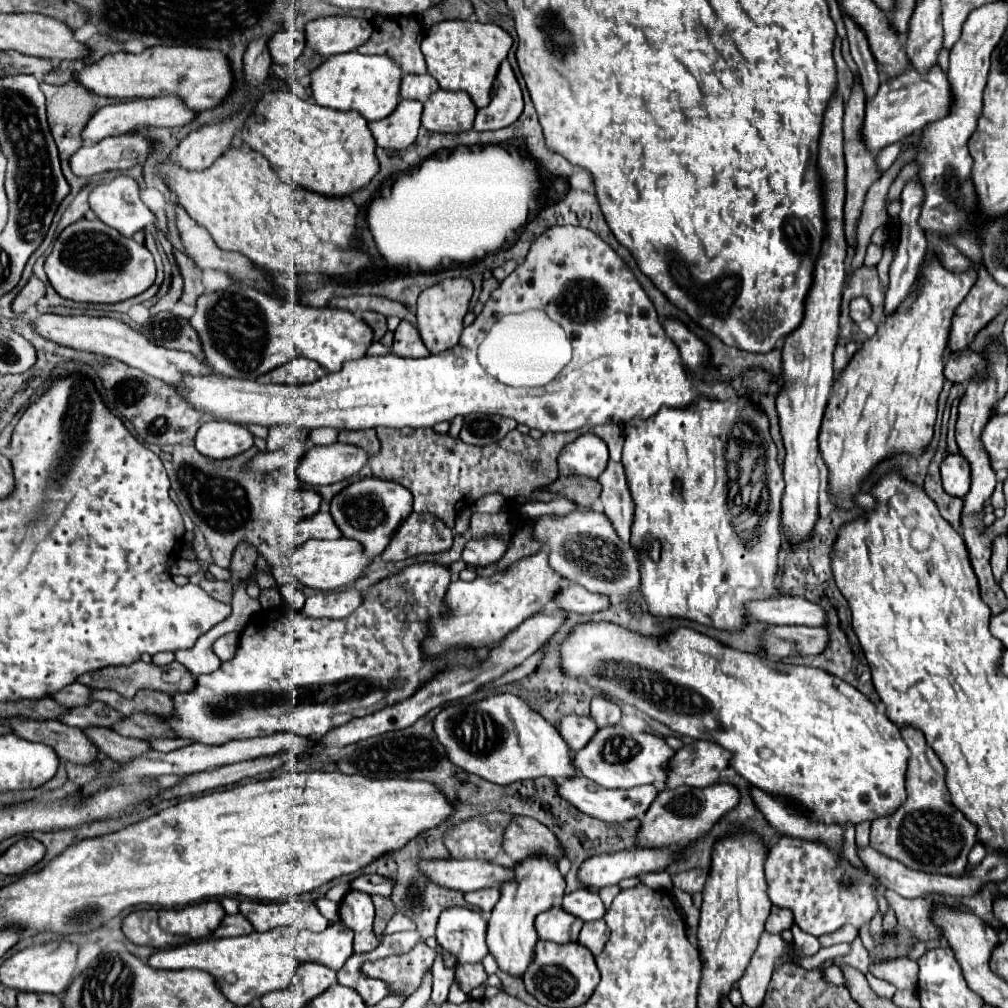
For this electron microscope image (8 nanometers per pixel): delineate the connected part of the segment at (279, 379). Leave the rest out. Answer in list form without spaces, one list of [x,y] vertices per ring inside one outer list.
[[[295,358],[287,364],[277,366],[275,370],[259,376],[259,382],[277,382],[277,384],[291,384],[299,386],[301,382],[315,382],[315,378],[321,378],[327,370],[309,358]]]

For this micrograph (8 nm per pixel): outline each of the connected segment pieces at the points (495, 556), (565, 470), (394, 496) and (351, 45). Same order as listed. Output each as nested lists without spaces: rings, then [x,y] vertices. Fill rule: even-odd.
[[[487,536],[483,540],[469,540],[465,550],[463,550],[463,560],[467,564],[491,564],[495,560],[499,560],[503,556],[503,552],[507,550],[507,542],[495,536]]]
[[[583,434],[559,454],[559,474],[561,476],[587,476],[599,478],[607,468],[609,450],[607,444],[595,434]]]
[[[365,478],[347,486],[331,500],[331,516],[335,518],[337,528],[345,538],[357,540],[363,546],[363,554],[367,558],[377,558],[389,544],[399,524],[411,514],[411,506],[413,498],[401,484],[379,478]]]
[[[325,16],[305,26],[305,44],[323,58],[351,52],[369,38],[369,20],[353,16]]]

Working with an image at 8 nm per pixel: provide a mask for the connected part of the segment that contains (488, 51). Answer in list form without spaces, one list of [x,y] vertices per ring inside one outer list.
[[[445,20],[433,24],[423,38],[421,52],[425,56],[427,72],[439,82],[443,90],[463,90],[471,96],[477,108],[489,104],[489,92],[499,70],[499,64],[507,58],[513,38],[497,24],[481,24],[471,20]]]

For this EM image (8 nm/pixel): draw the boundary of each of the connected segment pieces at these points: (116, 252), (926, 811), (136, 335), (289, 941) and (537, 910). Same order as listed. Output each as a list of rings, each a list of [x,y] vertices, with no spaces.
[[[85,218],[67,226],[59,234],[53,246],[53,252],[45,260],[45,272],[55,292],[75,302],[101,302],[101,304],[121,302],[121,300],[127,300],[145,292],[155,282],[155,262],[153,262],[151,252],[143,244],[137,244],[133,238],[121,236],[117,230],[105,226],[101,220],[89,222]]]
[[[913,726],[899,730],[911,752],[905,774],[907,798],[905,804],[901,804],[893,814],[873,820],[871,848],[915,870],[959,876],[965,872],[967,854],[977,842],[977,826],[969,822],[957,806],[951,804],[951,794],[945,784],[947,770],[933,748],[927,744],[923,732]]]
[[[35,314],[35,318],[31,318],[31,328],[37,334],[41,334],[43,338],[47,338],[55,344],[85,350],[85,352],[95,352],[95,354],[101,354],[101,356],[107,356],[107,358],[121,360],[121,362],[125,362],[133,368],[139,368],[145,374],[151,374],[155,378],[163,380],[165,384],[173,384],[173,386],[179,384],[181,374],[185,374],[185,372],[191,372],[191,374],[209,374],[211,372],[207,368],[207,364],[199,358],[193,358],[193,354],[179,352],[179,350],[167,350],[163,346],[155,346],[139,330],[127,326],[125,322],[121,322],[117,318]]]
[[[273,928],[267,932],[251,932],[247,936],[237,938],[213,938],[205,942],[191,942],[175,948],[165,948],[149,958],[149,966],[165,970],[205,970],[215,976],[217,985],[229,1000],[233,1000],[237,1006],[245,1006],[267,992],[285,990],[291,984],[299,966],[295,948],[297,932],[293,928]]]
[[[531,854],[527,856],[525,860],[517,862],[513,868],[513,880],[509,882],[503,882],[501,886],[501,898],[499,902],[495,904],[495,908],[491,910],[489,914],[489,920],[487,920],[487,946],[489,946],[489,952],[497,958],[497,964],[501,970],[513,974],[513,976],[521,976],[525,972],[525,968],[529,966],[529,962],[533,960],[533,948],[535,948],[535,942],[539,940],[537,938],[537,932],[535,932],[535,916],[549,910],[555,902],[559,902],[565,894],[565,878],[563,874],[559,872],[559,868],[555,866],[555,862],[547,856],[541,856],[541,854]]]

